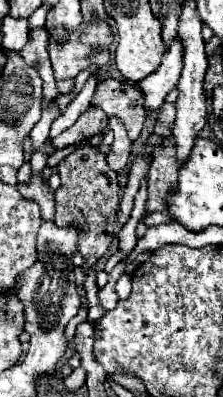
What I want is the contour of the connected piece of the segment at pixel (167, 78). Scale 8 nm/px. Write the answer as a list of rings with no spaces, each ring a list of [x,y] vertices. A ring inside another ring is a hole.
[[[178,38],[170,44],[168,52],[162,58],[160,68],[146,76],[138,86],[144,92],[144,100],[146,100],[146,112],[156,112],[160,110],[166,94],[176,86],[178,78],[182,72],[182,46],[178,42]]]

